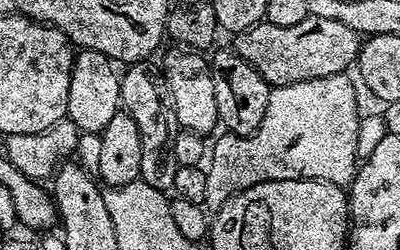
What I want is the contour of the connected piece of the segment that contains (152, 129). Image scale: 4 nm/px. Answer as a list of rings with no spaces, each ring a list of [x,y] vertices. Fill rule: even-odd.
[[[144,61],[132,63],[122,72],[119,80],[119,102],[122,110],[129,117],[133,117],[133,125],[137,125],[137,133],[141,133],[141,173],[139,179],[144,183],[153,185],[153,189],[167,193],[173,188],[173,177],[177,177],[179,163],[173,157],[173,141],[176,131],[180,130],[179,123],[175,120],[175,112],[165,94],[165,83],[161,78],[161,71],[154,62]]]

